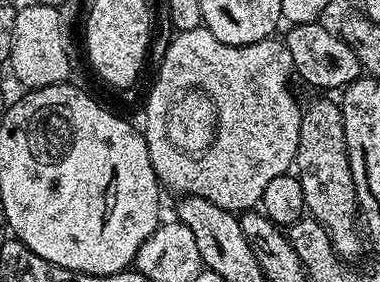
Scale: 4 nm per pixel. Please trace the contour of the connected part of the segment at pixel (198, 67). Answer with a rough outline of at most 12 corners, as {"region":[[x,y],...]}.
{"region":[[176,33],[145,104],[162,189],[240,214],[294,167],[280,39]]}

